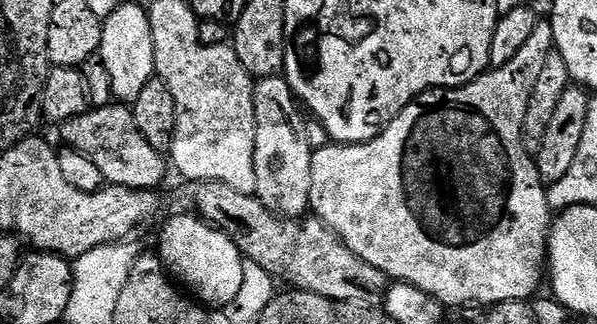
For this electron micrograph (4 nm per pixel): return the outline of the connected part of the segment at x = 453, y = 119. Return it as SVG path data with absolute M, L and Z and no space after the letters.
M548 19L537 20L534 31L530 35L528 42L522 46L522 51L518 51L518 55L514 55L514 59L510 59L510 63L498 65L489 68L487 71L480 74L473 81L467 81L464 85L457 85L454 89L429 89L426 93L421 93L415 101L404 108L390 124L380 132L374 139L363 141L357 145L342 145L339 143L327 143L315 150L312 154L312 162L310 163L310 199L308 200L311 212L319 217L327 229L337 234L340 241L354 251L354 255L358 255L358 259L366 259L366 263L370 263L370 267L374 267L378 271L382 271L393 282L405 281L414 287L418 287L422 291L426 291L434 299L438 299L440 304L445 307L451 305L484 305L483 307L491 307L500 305L504 301L528 301L537 296L536 288L540 285L540 280L545 280L546 277L546 258L548 256L548 235L550 232L550 210L548 208L548 189L545 186L544 180L538 175L536 170L536 162L533 154L524 150L524 120L526 119L526 107L530 103L530 91L534 91L534 83L538 80L538 74L542 72L542 67L546 63L546 55L550 55L554 51L552 44L552 22Z

